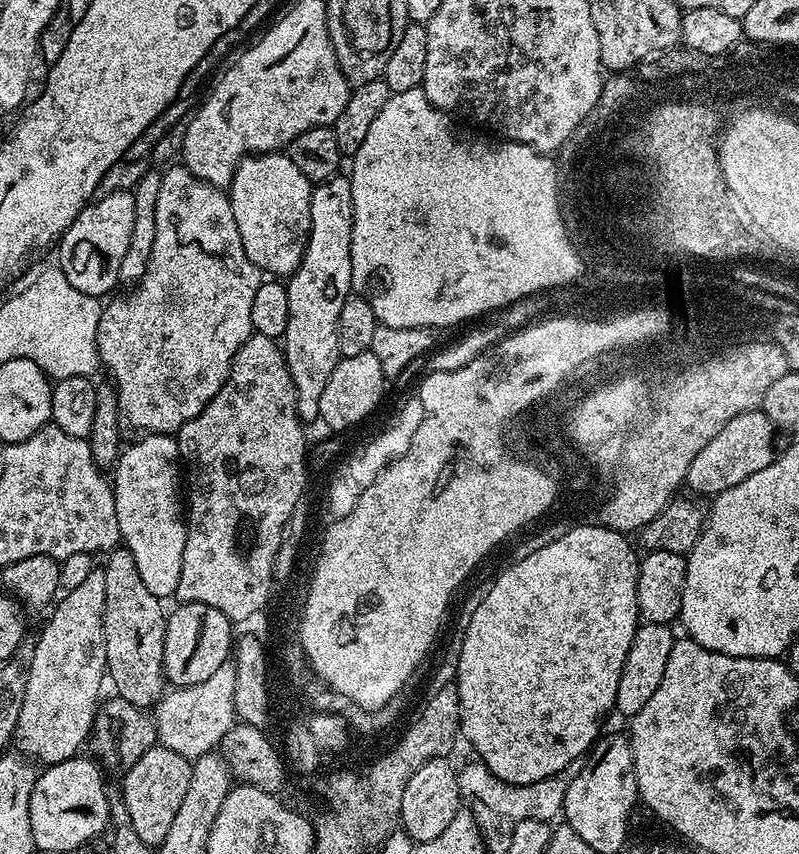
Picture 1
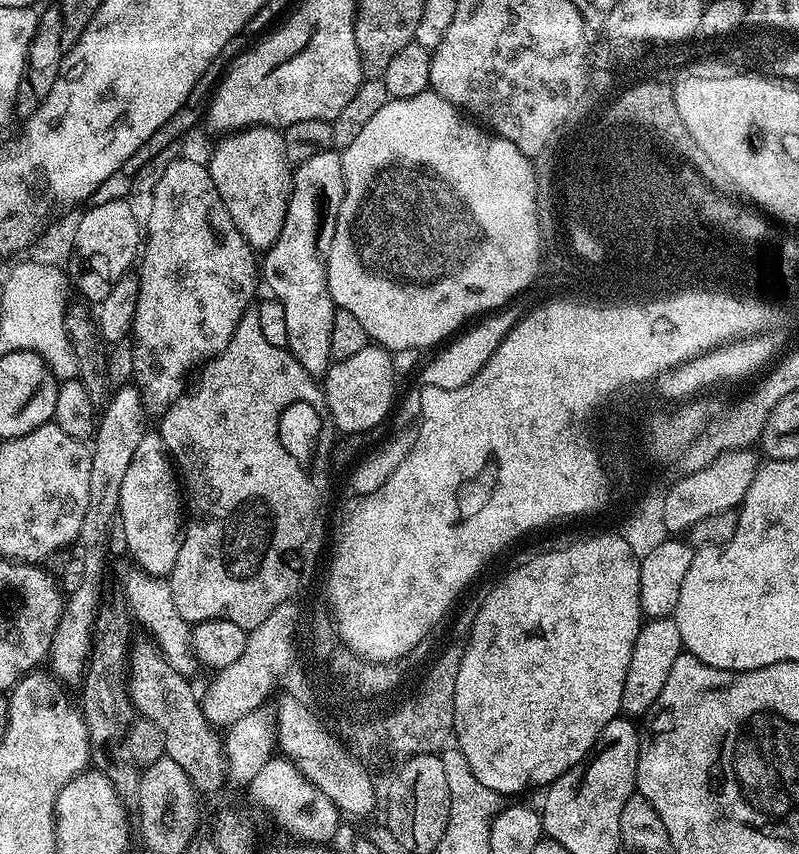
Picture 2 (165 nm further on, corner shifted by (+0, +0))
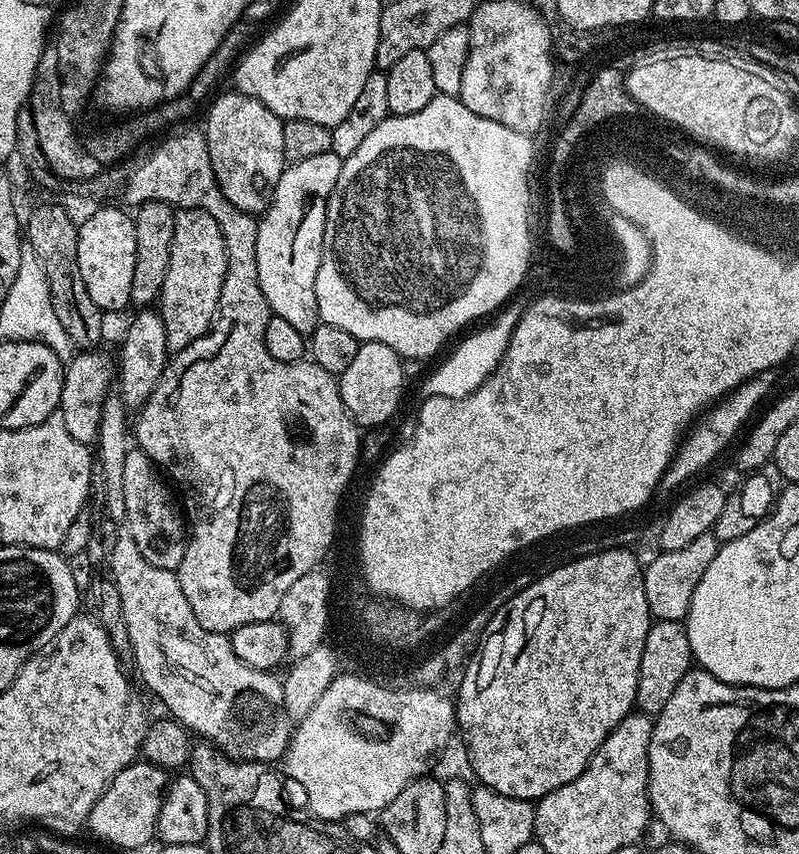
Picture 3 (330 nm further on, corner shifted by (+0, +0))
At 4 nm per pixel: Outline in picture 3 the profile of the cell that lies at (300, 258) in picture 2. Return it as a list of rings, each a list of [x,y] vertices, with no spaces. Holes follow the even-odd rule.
[[[332,151],[317,154],[314,158],[306,158],[306,162],[289,163],[280,176],[275,194],[272,195],[272,204],[258,220],[260,229],[256,253],[258,254],[258,282],[262,286],[262,294],[266,294],[271,315],[286,318],[286,322],[290,322],[294,330],[305,334],[311,334],[320,320],[316,279],[328,230],[328,199],[336,189],[341,163],[341,157],[335,156]]]

